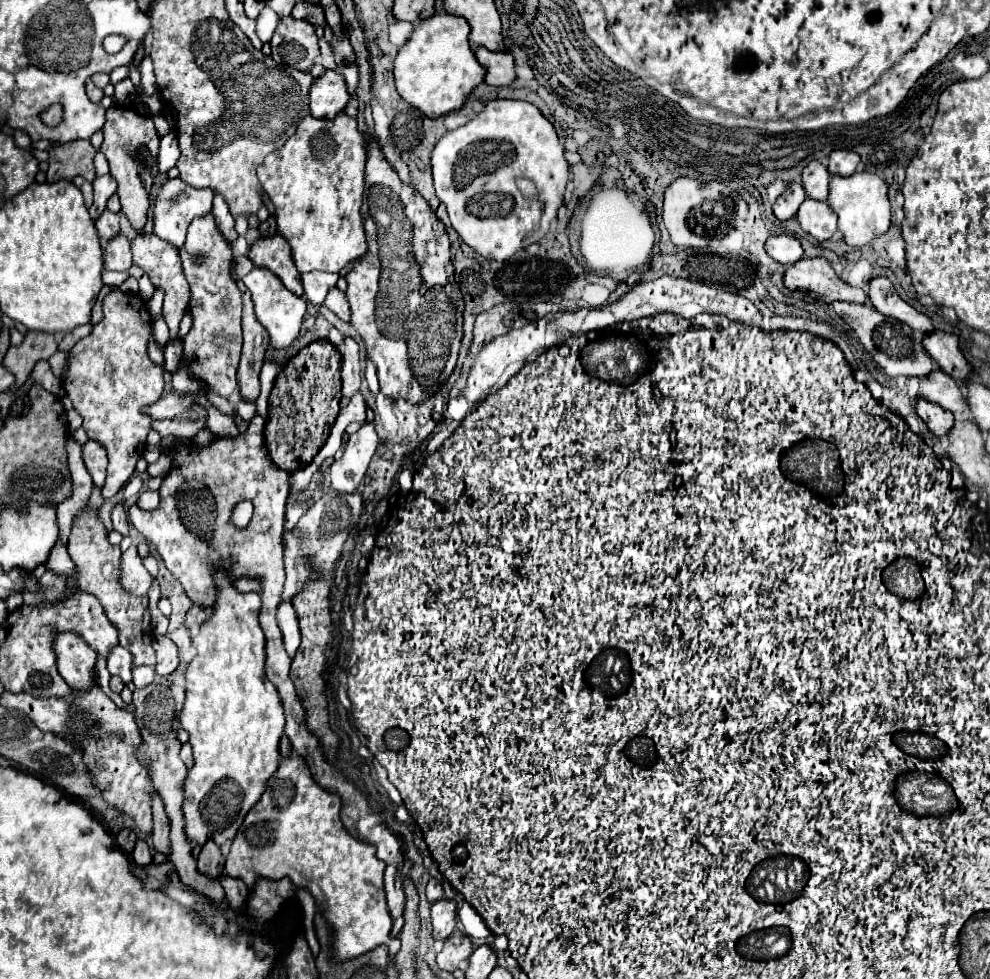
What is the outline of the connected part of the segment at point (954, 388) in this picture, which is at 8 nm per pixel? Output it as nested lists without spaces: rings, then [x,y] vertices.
[[[934,368],[928,376],[920,378],[918,398],[940,404],[954,414],[968,410],[968,406],[964,406],[964,394],[960,394],[960,384],[948,374],[944,374],[940,368]]]

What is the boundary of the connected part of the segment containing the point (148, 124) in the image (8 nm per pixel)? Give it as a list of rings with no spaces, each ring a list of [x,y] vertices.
[[[132,94],[124,102],[114,100],[114,104],[106,110],[106,124],[104,124],[102,132],[104,132],[104,142],[102,142],[100,152],[108,158],[110,174],[118,182],[118,196],[120,196],[122,212],[130,220],[132,228],[136,232],[140,232],[146,224],[148,194],[154,184],[154,176],[158,174],[156,154],[158,154],[160,136],[154,130],[152,114],[138,94]]]

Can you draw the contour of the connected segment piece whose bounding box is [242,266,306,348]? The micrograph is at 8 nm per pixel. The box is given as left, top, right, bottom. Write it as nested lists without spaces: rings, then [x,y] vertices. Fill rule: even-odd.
[[[254,266],[244,278],[242,282],[246,284],[246,288],[250,290],[252,294],[252,302],[254,302],[254,308],[256,308],[256,316],[258,316],[258,322],[268,330],[270,334],[270,346],[272,348],[286,348],[290,346],[296,338],[298,338],[298,332],[300,332],[300,324],[302,324],[302,316],[306,312],[306,302],[292,294],[284,284],[282,280],[270,272],[268,268],[258,268]]]

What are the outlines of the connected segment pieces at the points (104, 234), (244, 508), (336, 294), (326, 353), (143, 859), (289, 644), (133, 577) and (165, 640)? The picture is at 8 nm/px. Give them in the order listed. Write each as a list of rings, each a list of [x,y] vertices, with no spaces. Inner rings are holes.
[[[104,212],[98,220],[96,220],[96,230],[98,230],[98,236],[104,244],[108,244],[114,236],[120,234],[120,226],[118,226],[120,218],[118,214],[112,214],[112,212]]]
[[[240,502],[240,506],[236,506],[236,510],[232,514],[232,522],[238,528],[244,528],[250,522],[250,516],[252,516],[252,504],[250,502]]]
[[[334,287],[327,294],[324,305],[332,310],[340,320],[344,322],[350,322],[351,310],[348,300],[345,298],[346,294],[340,291],[337,287]]]
[[[328,340],[308,344],[280,370],[264,426],[264,446],[276,468],[296,472],[314,460],[334,426],[340,396],[340,352]]]
[[[138,840],[136,842],[136,848],[132,852],[132,860],[138,864],[138,866],[148,866],[152,862],[152,850],[150,846],[144,842],[144,840]]]
[[[282,602],[278,606],[278,626],[284,634],[284,646],[288,656],[292,658],[300,646],[300,628],[298,628],[298,616],[296,610],[292,608],[292,604]]]
[[[130,546],[126,552],[122,552],[120,584],[128,594],[134,594],[134,596],[144,596],[152,584],[152,576],[144,568],[136,546]]]
[[[154,636],[154,650],[158,656],[156,672],[162,676],[172,674],[178,668],[178,648],[168,636]]]

